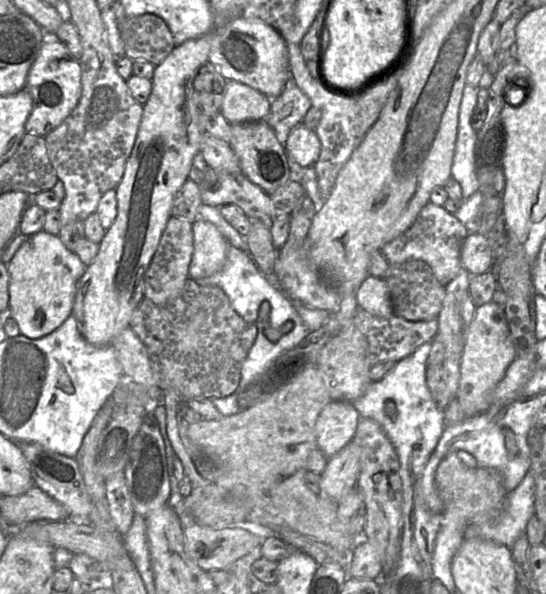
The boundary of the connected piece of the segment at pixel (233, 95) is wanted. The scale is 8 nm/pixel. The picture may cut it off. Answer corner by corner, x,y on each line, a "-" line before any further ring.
227,80
220,107
229,124
258,122
270,112
271,98
260,91
234,80

